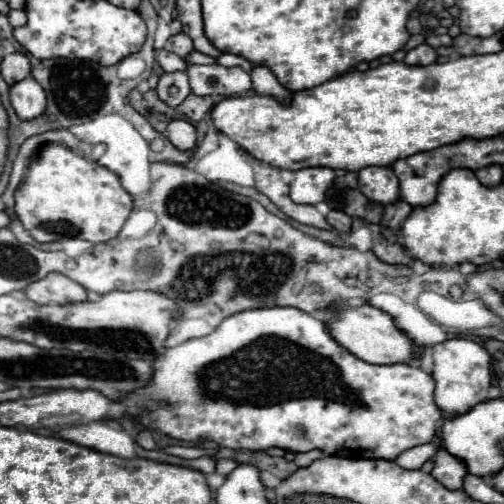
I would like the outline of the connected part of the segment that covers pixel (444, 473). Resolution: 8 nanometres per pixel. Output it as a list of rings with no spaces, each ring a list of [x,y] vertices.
[[[438,451],[436,453],[436,465],[432,469],[434,479],[438,479],[444,487],[448,489],[462,489],[462,479],[468,473],[466,467],[462,467],[462,463],[458,463],[458,459],[450,459],[450,455],[446,455],[446,451]]]

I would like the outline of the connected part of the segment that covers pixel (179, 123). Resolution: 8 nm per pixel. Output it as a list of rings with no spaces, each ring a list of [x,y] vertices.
[[[174,119],[168,123],[168,139],[178,149],[192,149],[196,143],[196,129],[184,119]]]

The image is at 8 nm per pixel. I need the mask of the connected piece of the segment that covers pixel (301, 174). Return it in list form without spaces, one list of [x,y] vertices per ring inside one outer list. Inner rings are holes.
[[[310,167],[310,169],[300,169],[290,185],[290,197],[296,203],[308,203],[316,205],[324,201],[328,187],[332,185],[336,173],[334,169],[328,167]]]

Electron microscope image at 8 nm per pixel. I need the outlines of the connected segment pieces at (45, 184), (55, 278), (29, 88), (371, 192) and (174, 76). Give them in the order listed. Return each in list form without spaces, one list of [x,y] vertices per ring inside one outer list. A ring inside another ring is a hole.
[[[54,143],[44,145],[38,159],[30,163],[26,179],[14,191],[14,201],[16,201],[16,205],[14,205],[16,217],[22,221],[24,229],[40,243],[50,243],[60,237],[56,231],[52,231],[52,227],[56,223],[68,223],[70,227],[74,227],[78,231],[76,237],[80,237],[80,239],[86,239],[92,243],[110,241],[120,233],[120,229],[126,223],[126,219],[132,211],[132,205],[134,205],[130,193],[120,185],[118,175],[114,175],[110,169],[98,165],[96,161],[86,159],[86,157],[74,153],[72,149],[54,145]]]
[[[48,273],[46,277],[24,287],[24,295],[36,303],[76,303],[86,297],[86,289],[62,273]]]
[[[26,77],[10,87],[10,103],[20,119],[34,119],[46,109],[46,93],[34,77]]]
[[[364,167],[358,183],[370,201],[394,203],[398,199],[398,179],[390,167]]]
[[[174,71],[174,73],[164,73],[158,81],[156,87],[158,97],[170,105],[170,107],[178,107],[188,95],[190,95],[190,85],[186,79],[184,71]]]

